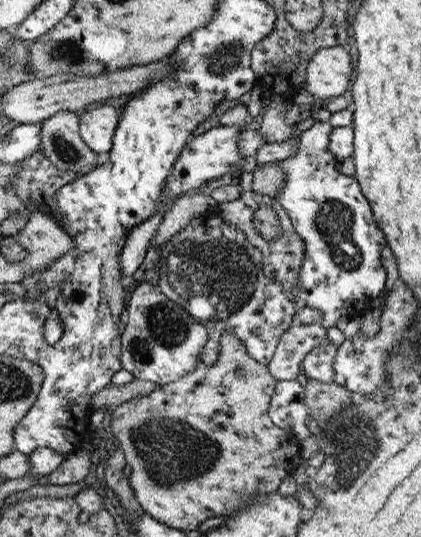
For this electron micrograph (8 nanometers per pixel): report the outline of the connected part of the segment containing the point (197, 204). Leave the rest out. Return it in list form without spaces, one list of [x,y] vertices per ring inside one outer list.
[[[199,193],[183,194],[166,212],[157,233],[153,236],[154,244],[159,248],[186,227],[194,219],[194,216],[214,209],[216,206],[218,204],[210,196]]]

